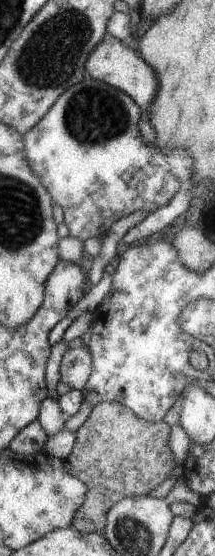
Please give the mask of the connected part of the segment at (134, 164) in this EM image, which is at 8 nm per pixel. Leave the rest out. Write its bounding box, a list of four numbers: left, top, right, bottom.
[22,71,193,242]

